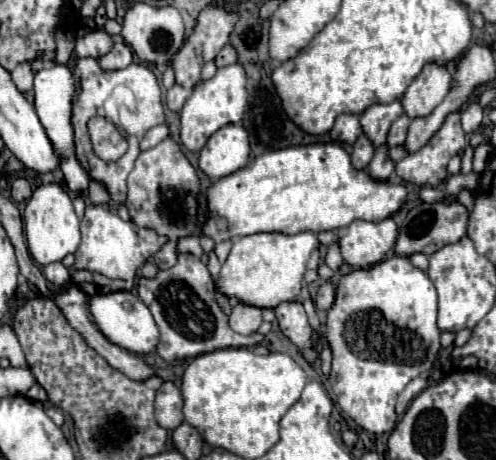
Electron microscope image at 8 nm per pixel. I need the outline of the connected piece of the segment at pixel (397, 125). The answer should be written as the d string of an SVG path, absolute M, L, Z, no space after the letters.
M405 114L399 116L399 118L391 124L391 128L389 128L389 136L387 136L387 144L389 144L389 148L393 148L393 146L401 146L401 144L405 142L409 124L411 124L411 118L405 116Z

